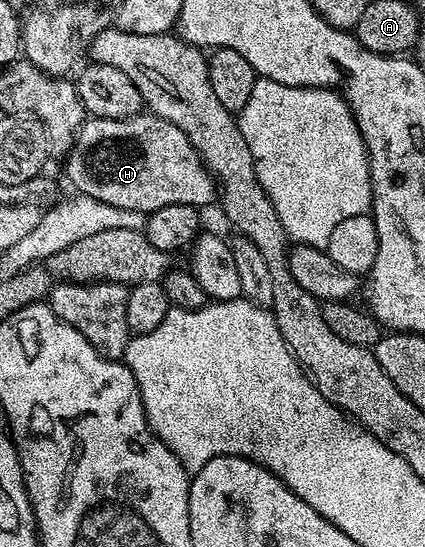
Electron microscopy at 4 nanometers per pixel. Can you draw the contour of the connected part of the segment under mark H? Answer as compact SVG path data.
M141 112L129 118L89 117L76 131L66 161L68 178L77 195L85 194L117 208L136 209L145 216L158 208L166 208L166 204L205 208L218 198L218 183L204 165L200 153L190 144L186 132L151 112Z

